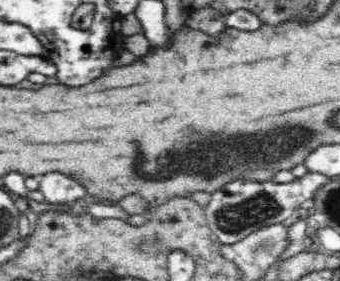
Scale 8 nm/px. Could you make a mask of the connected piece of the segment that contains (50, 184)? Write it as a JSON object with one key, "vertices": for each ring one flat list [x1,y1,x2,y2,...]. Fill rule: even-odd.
{"vertices":[[60,173,44,175,39,190,48,204,68,204,88,194,78,181]]}

